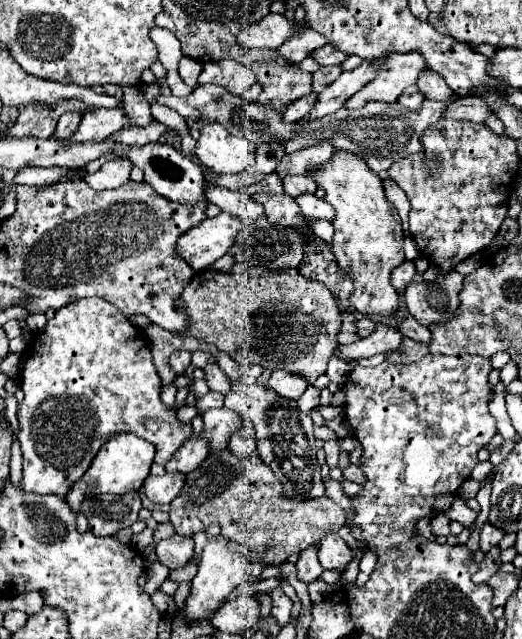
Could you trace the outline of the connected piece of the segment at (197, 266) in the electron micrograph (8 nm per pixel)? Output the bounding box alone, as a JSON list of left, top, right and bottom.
[174,213,242,271]

